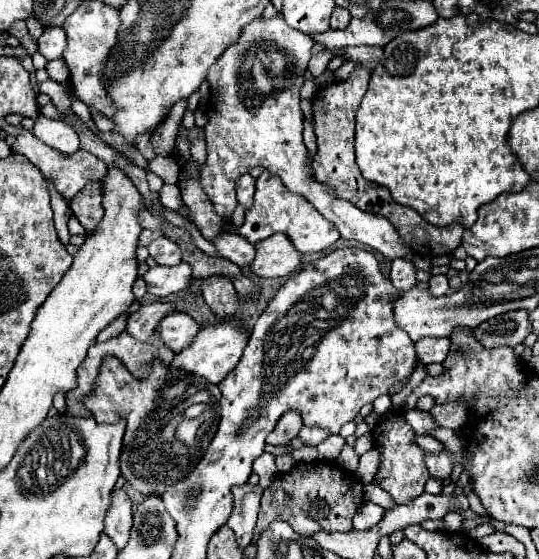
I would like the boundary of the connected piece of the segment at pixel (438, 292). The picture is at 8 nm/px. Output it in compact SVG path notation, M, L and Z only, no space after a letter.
M433 276L429 280L429 292L431 296L445 296L449 292L449 284L447 284L447 276Z

